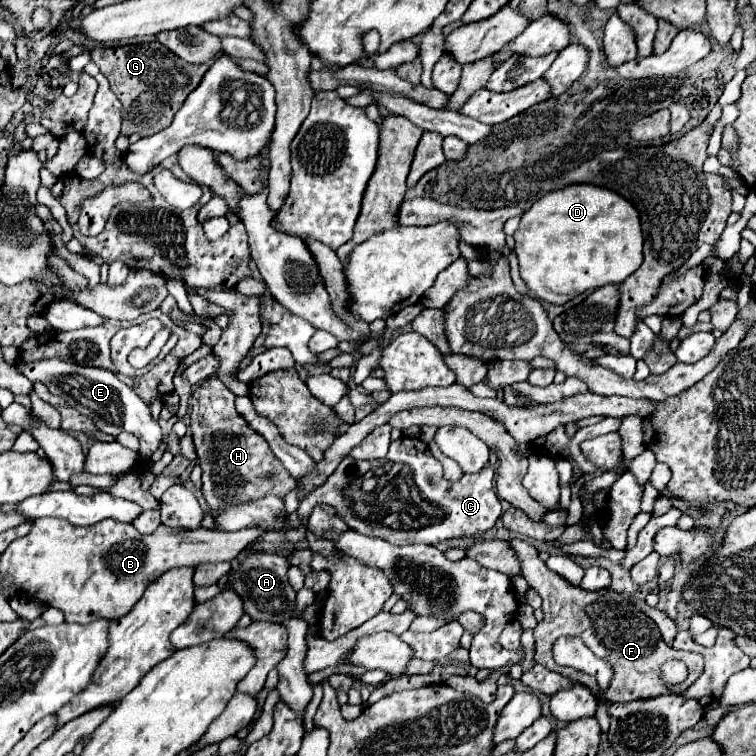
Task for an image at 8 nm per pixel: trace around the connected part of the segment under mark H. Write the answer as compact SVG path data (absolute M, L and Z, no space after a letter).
M210 376L202 382L200 388L192 394L192 412L190 412L190 432L198 454L198 464L202 466L202 492L216 518L226 504L248 504L270 494L286 496L294 490L296 480L280 468L280 460L272 456L268 442L234 408L236 396L224 388L224 384Z

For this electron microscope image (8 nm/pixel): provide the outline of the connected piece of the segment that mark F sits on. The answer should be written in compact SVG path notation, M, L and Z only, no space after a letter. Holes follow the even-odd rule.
M514 538L514 540L508 540L508 544L520 560L520 574L528 580L528 584L542 598L544 620L538 622L538 626L534 628L536 662L538 664L546 666L548 670L560 672L562 676L566 676L570 680L576 680L576 682L588 686L594 694L600 694L600 686L592 676L588 676L586 672L578 672L574 668L558 666L552 658L552 644L556 642L556 638L562 634L572 634L572 636L580 636L582 642L598 658L606 658L612 662L614 678L612 678L608 690L602 692L602 696L612 702L630 702L630 700L652 698L652 696L660 696L660 694L680 694L680 692L684 692L684 688L688 688L700 676L700 672L704 668L704 658L694 652L678 652L678 650L670 648L668 644L664 644L656 624L652 620L648 620L648 616L644 616L640 612L640 608L632 606L632 602L626 596L614 592L612 588L588 592L578 586L572 586L568 580L564 580L562 576L558 576L544 564L538 556L538 550L534 546L530 546L528 542ZM668 660L682 660L686 664L688 676L682 684L668 684L662 680L660 668Z

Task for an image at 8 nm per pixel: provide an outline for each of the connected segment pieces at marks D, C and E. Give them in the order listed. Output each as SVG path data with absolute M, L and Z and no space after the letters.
M568 184L564 188L544 194L524 212L520 228L514 232L516 254L520 262L520 276L530 292L552 304L564 304L576 294L594 290L610 282L624 282L636 272L644 260L642 256L642 226L634 204L614 190L596 184Z
M402 436L402 438L390 442L390 452L382 460L358 462L352 458L344 458L324 484L320 484L318 488L300 496L298 516L302 520L306 520L308 512L312 512L312 508L316 504L330 504L336 508L336 514L348 524L350 530L356 530L358 534L364 534L364 536L384 538L396 546L416 544L416 542L438 544L438 542L444 542L444 540L456 538L456 536L476 538L476 536L484 534L488 528L492 528L496 518L500 516L500 500L494 492L492 476L494 476L492 468L482 468L478 474L464 474L460 482L448 482L442 476L440 462L430 454L428 446L420 438Z
M42 360L36 364L26 364L22 372L32 382L38 382L38 380L44 382L52 394L64 398L66 404L76 408L80 414L90 416L104 434L118 436L122 430L136 434L140 440L138 452L144 462L148 462L152 454L158 450L158 446L162 444L162 428L158 422L152 420L150 408L132 392L132 388L120 382L114 372L106 368L78 366L78 364L62 362L62 360Z

